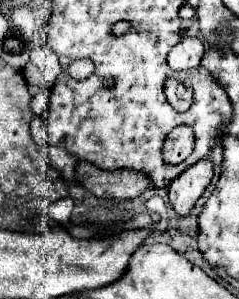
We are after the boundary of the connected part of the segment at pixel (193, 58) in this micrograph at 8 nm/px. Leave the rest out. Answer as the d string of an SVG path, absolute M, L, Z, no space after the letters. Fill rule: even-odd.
M182 38L182 42L170 50L168 64L174 70L198 68L202 56L204 56L204 46L200 44L200 38Z

